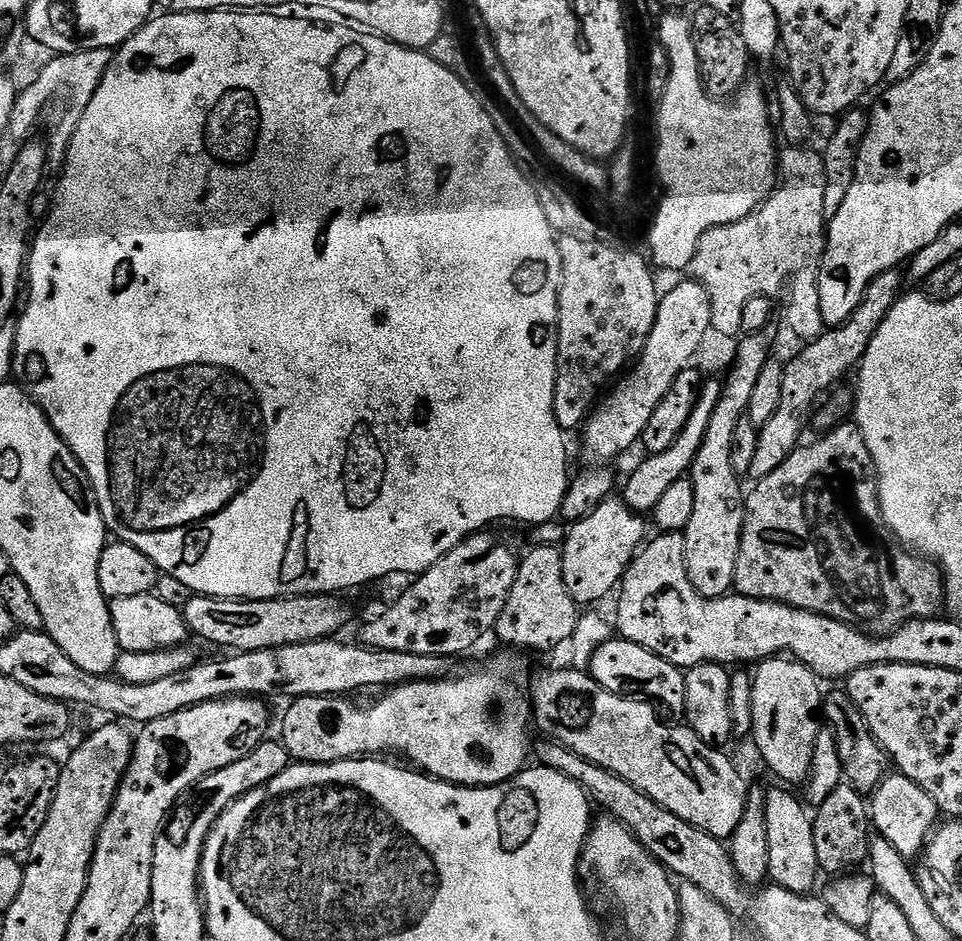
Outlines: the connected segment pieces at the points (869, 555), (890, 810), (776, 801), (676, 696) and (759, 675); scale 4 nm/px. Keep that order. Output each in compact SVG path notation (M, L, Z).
M840 422L823 435L813 444L795 448L774 474L766 474L751 485L744 501L735 591L755 600L777 600L791 608L829 616L873 638L886 638L910 620L939 617L946 604L944 574L935 563L905 548L892 535L880 509L880 486L872 455L859 428L852 422Z
M899 774L885 775L884 781L870 796L871 827L909 862L915 861L923 853L924 845L937 827L936 816L938 817L938 809L934 798L930 798L922 786Z
M784 786L768 788L765 791L765 812L767 841L769 843L769 870L767 879L775 887L785 888L791 892L808 894L813 891L816 876L820 872L818 866L818 850L814 850L813 817L806 807L805 801L795 796L795 791Z
M611 638L598 649L591 649L590 656L592 656L590 674L606 691L613 692L614 695L655 702L657 705L665 704L670 715L683 717L686 686L685 673L681 669L675 668L658 654L623 638Z
M791 658L765 660L754 672L750 736L751 739L756 739L756 748L760 751L761 756L759 759L766 765L767 771L772 771L780 779L777 781L788 786L796 786L792 784L803 785L809 774L812 773L816 735L821 730L821 725L818 723L818 713L822 708L822 691L820 692L819 686L821 687L817 676L805 664L798 664Z

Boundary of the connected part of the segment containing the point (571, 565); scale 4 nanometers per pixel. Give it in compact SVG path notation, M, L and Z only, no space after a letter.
M609 498L597 504L589 516L583 516L567 529L560 554L562 578L577 606L596 605L600 598L623 581L633 558L645 543L644 520L645 517L633 512L623 499Z

